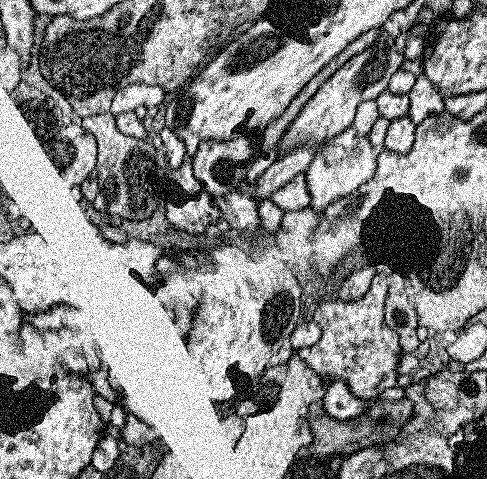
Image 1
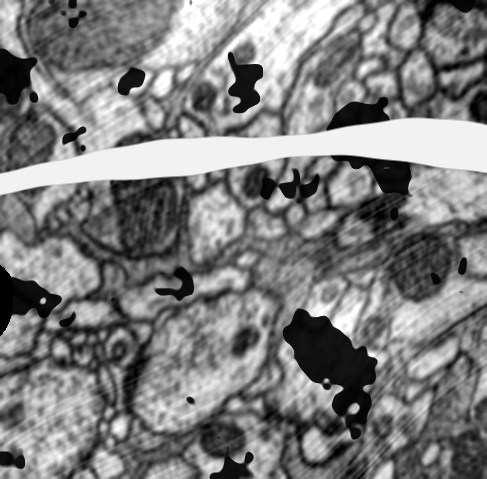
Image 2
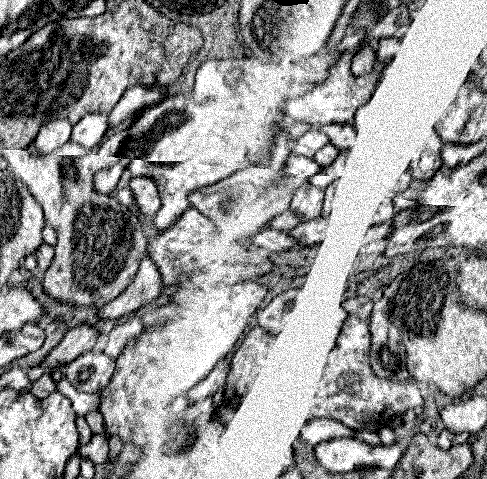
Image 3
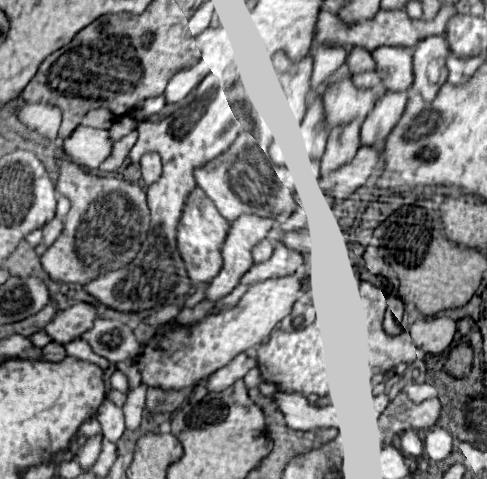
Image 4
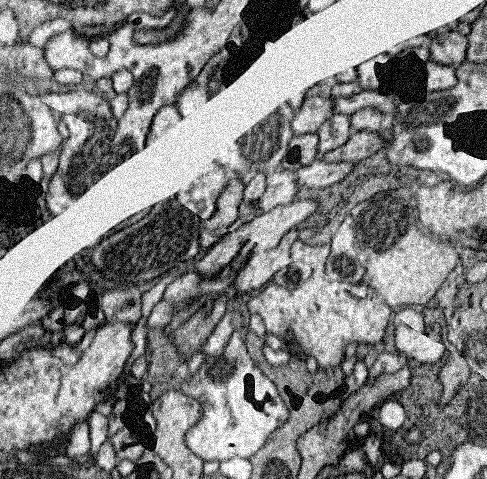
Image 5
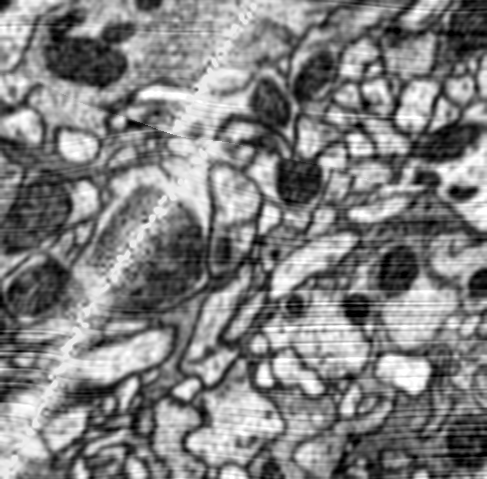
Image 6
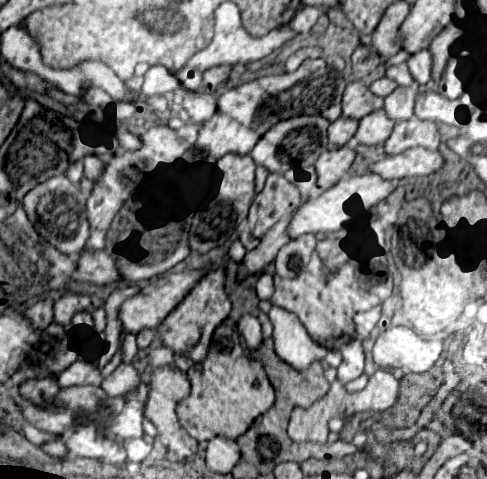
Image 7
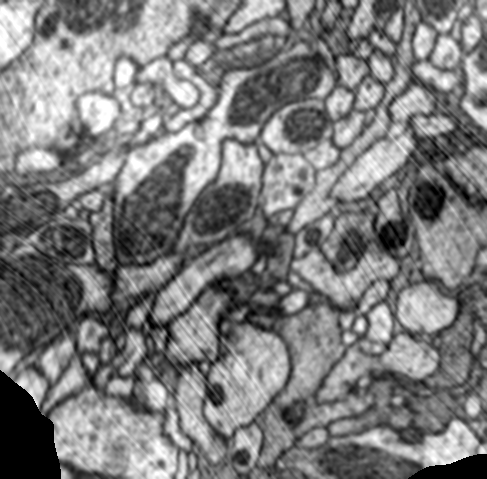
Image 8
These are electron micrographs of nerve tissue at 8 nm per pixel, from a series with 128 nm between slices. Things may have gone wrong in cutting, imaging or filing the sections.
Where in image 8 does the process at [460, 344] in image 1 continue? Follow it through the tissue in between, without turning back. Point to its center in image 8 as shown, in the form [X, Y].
[424, 310]

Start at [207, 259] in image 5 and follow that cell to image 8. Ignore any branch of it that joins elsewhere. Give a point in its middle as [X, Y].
[195, 338]

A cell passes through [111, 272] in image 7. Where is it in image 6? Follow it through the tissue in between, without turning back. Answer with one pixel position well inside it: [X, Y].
[48, 332]

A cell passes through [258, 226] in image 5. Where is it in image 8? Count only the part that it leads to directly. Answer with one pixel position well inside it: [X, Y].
[386, 156]

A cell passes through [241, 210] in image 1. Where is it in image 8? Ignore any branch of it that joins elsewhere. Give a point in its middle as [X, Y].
[426, 127]

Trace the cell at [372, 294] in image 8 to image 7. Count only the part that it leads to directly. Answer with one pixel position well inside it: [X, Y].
[365, 323]

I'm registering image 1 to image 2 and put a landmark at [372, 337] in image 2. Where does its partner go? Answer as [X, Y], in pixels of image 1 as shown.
[397, 319]

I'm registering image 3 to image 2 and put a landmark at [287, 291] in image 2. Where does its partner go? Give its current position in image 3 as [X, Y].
[258, 296]

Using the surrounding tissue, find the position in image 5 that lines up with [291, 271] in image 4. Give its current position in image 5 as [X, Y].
[277, 214]

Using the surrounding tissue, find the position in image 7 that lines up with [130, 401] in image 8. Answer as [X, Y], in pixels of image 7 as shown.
[96, 375]

